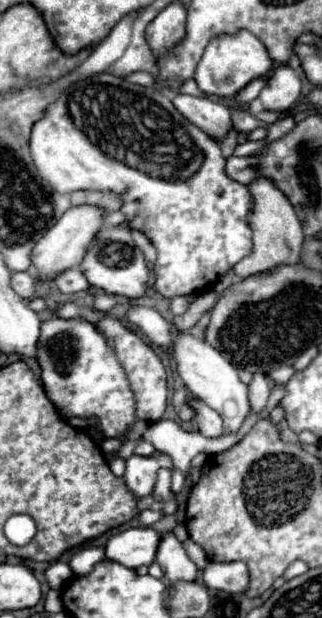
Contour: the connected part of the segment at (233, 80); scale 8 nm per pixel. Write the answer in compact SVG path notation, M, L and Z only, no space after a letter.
M241 31L237 35L219 35L207 45L207 49L197 65L195 81L197 81L199 89L207 95L235 97L253 79L269 75L271 69L273 69L273 59L269 57L265 45L249 31Z

